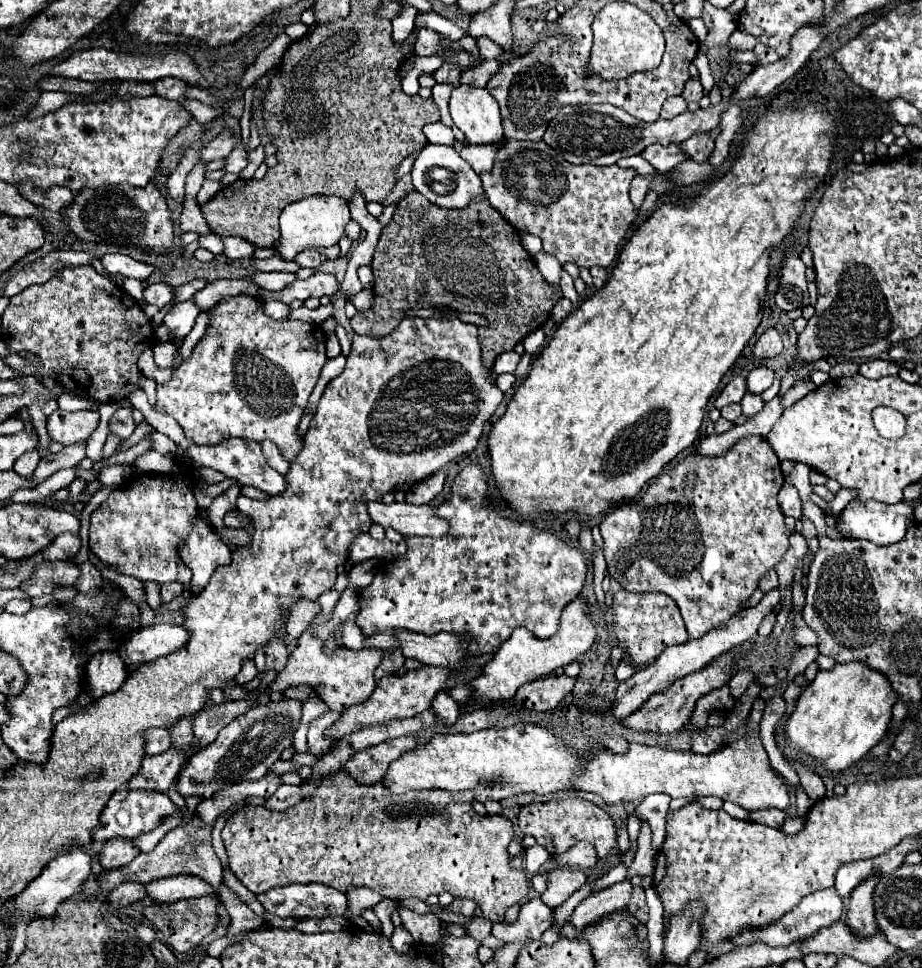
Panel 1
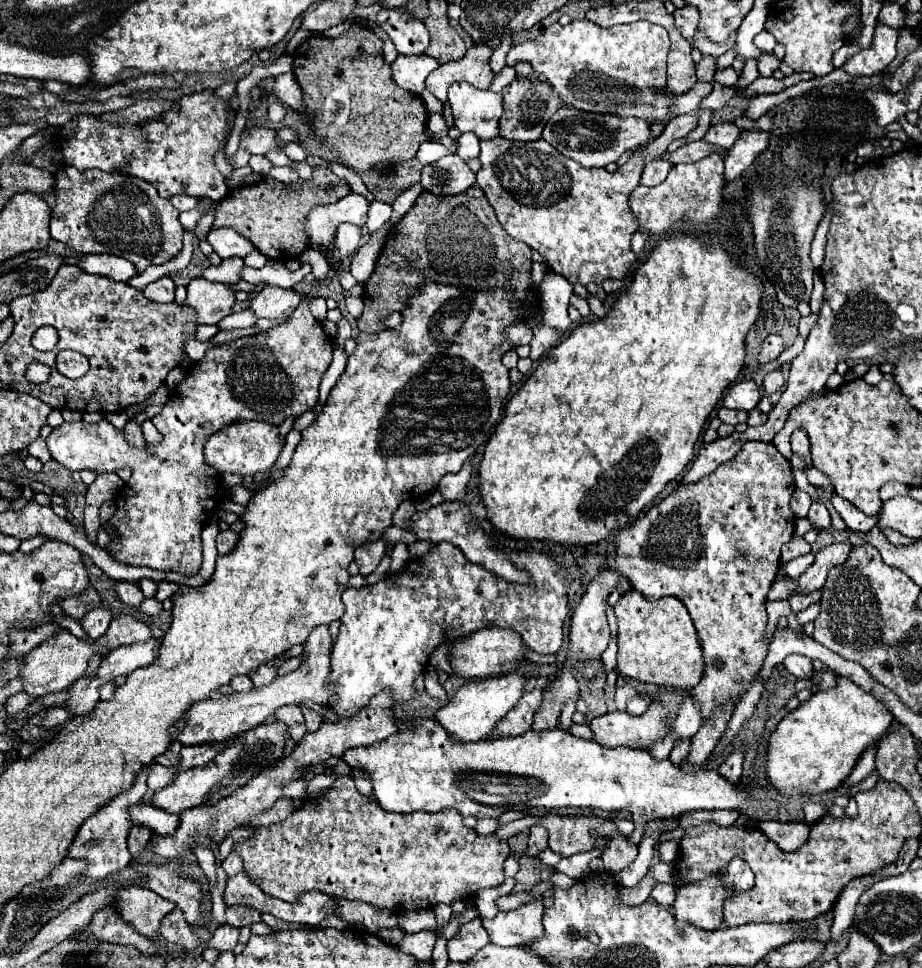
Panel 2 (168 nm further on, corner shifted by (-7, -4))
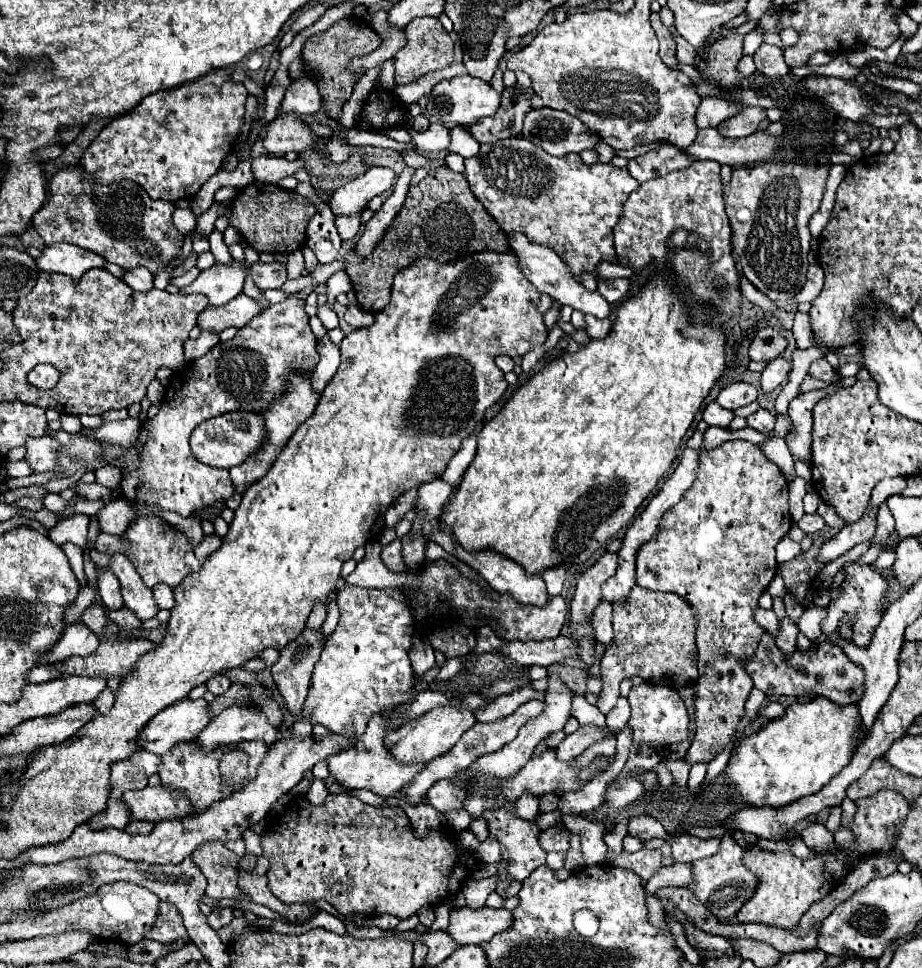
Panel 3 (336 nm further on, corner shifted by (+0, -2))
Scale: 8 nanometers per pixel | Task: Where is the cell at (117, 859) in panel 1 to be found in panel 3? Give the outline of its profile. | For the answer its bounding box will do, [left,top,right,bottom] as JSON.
[126,820,154,834]

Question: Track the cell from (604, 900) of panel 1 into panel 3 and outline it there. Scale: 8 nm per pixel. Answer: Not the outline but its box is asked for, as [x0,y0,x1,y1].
[646,862,694,894]

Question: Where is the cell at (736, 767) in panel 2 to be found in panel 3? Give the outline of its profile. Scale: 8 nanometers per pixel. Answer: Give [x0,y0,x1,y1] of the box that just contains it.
[688,836,758,918]

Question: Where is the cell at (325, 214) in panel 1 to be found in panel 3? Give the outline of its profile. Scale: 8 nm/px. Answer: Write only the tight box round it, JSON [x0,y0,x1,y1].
[330,168,394,216]

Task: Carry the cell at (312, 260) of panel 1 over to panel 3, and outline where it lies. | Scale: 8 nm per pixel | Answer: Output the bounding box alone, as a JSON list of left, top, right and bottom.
[250,262,286,290]

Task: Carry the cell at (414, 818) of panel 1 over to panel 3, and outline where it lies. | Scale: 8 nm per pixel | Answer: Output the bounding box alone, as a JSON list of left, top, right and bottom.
[262,792,470,920]

